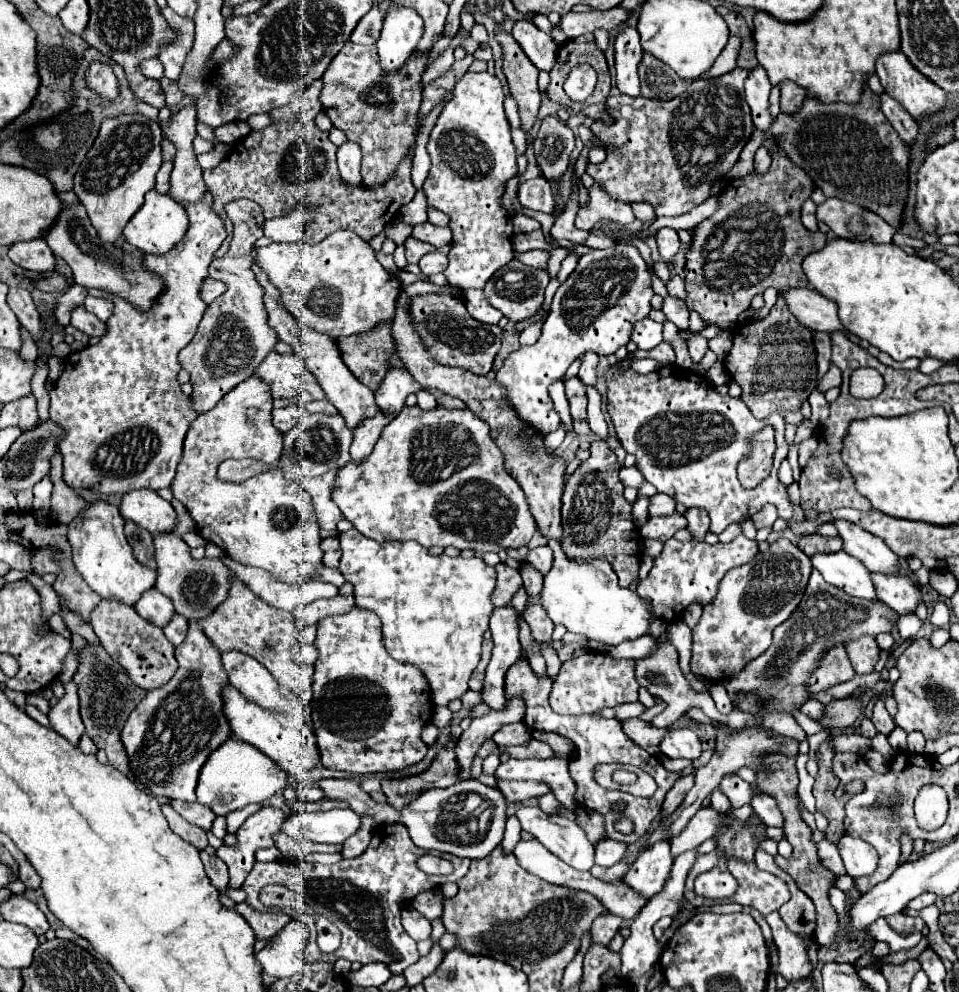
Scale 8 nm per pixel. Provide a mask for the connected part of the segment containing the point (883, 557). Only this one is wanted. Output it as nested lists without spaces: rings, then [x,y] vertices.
[[[834,521],[834,527],[838,529],[842,541],[844,541],[844,551],[856,559],[860,559],[872,573],[884,573],[884,575],[906,575],[910,581],[916,585],[918,579],[914,573],[906,573],[898,557],[882,543],[882,539],[862,531],[862,527],[848,523],[848,521]]]

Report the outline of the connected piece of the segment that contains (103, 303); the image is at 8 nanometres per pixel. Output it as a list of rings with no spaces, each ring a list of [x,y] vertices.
[[[88,297],[84,301],[84,307],[86,311],[94,313],[100,321],[108,321],[108,317],[112,315],[112,301],[106,301],[106,299],[98,299],[98,297]]]

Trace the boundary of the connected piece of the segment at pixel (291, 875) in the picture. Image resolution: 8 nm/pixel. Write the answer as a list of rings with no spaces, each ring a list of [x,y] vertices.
[[[378,825],[372,833],[372,841],[366,849],[364,855],[356,857],[356,859],[342,859],[340,863],[336,865],[318,865],[318,863],[308,863],[308,861],[286,861],[286,859],[278,859],[278,861],[270,861],[270,863],[262,863],[262,861],[256,861],[250,875],[246,877],[242,889],[246,891],[248,899],[246,903],[254,909],[258,909],[258,893],[262,887],[266,885],[284,885],[292,891],[298,891],[306,897],[306,903],[320,915],[328,917],[340,931],[342,931],[342,943],[340,947],[332,953],[332,955],[326,955],[326,957],[310,957],[310,961],[330,961],[334,963],[336,959],[344,957],[344,959],[350,959],[350,961],[358,961],[358,963],[384,963],[392,975],[402,975],[406,967],[410,967],[412,963],[416,963],[420,959],[420,953],[416,949],[416,941],[410,939],[406,935],[406,931],[402,929],[400,925],[400,907],[404,907],[406,903],[410,903],[418,893],[422,891],[428,891],[430,887],[440,887],[444,885],[446,881],[458,881],[466,875],[468,867],[470,867],[470,859],[462,859],[462,857],[456,857],[456,855],[442,855],[438,853],[440,857],[446,857],[452,865],[454,865],[454,871],[450,875],[426,875],[424,871],[420,871],[416,867],[416,859],[420,855],[426,854],[436,855],[437,851],[424,851],[418,849],[406,827],[400,827],[400,825]]]

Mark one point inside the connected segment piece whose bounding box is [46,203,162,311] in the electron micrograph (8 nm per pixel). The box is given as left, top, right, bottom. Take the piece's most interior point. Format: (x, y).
(95, 265)

